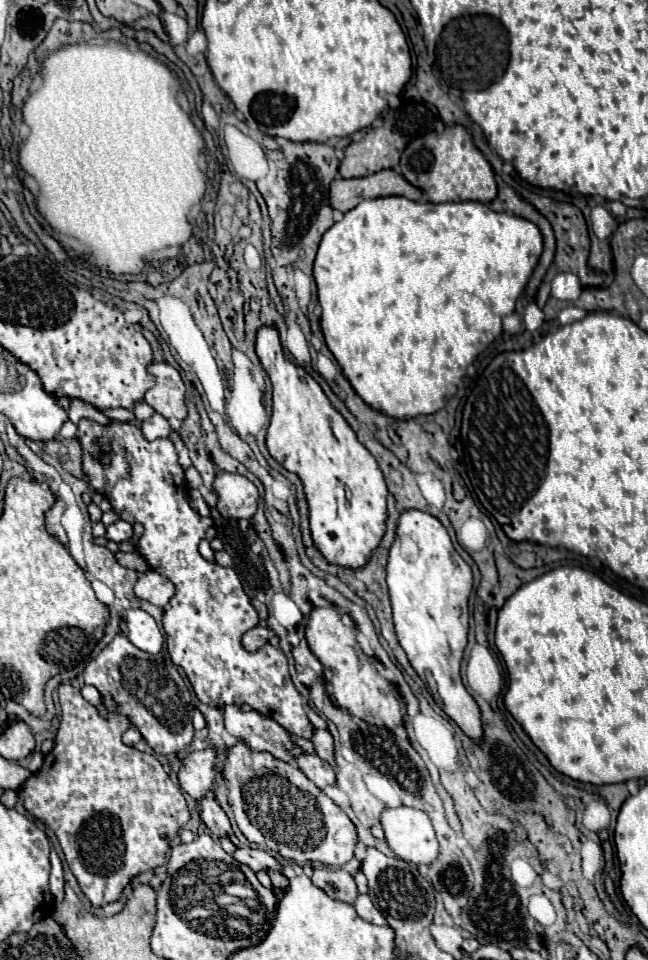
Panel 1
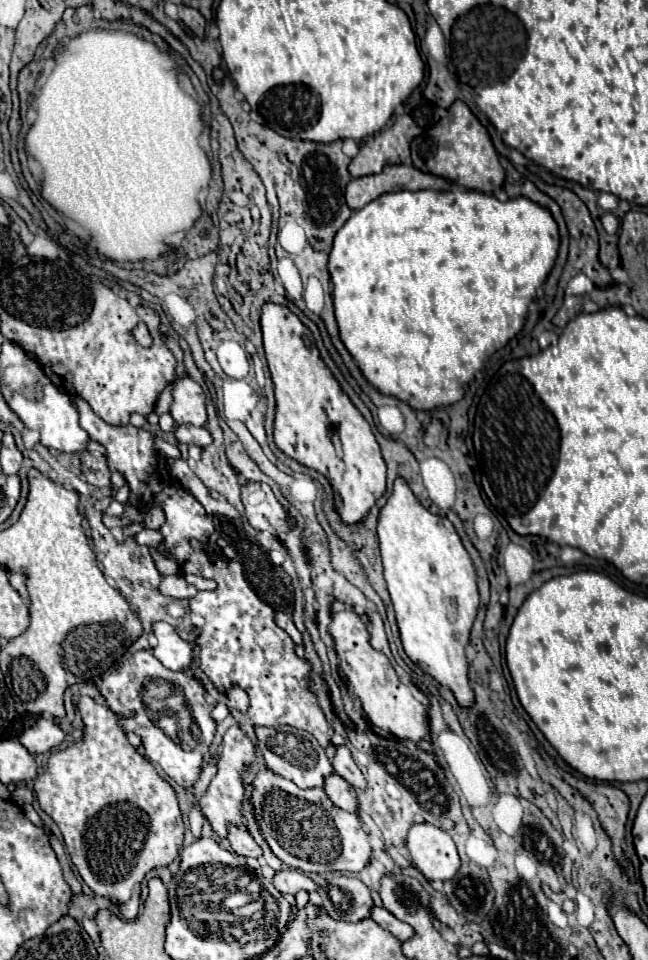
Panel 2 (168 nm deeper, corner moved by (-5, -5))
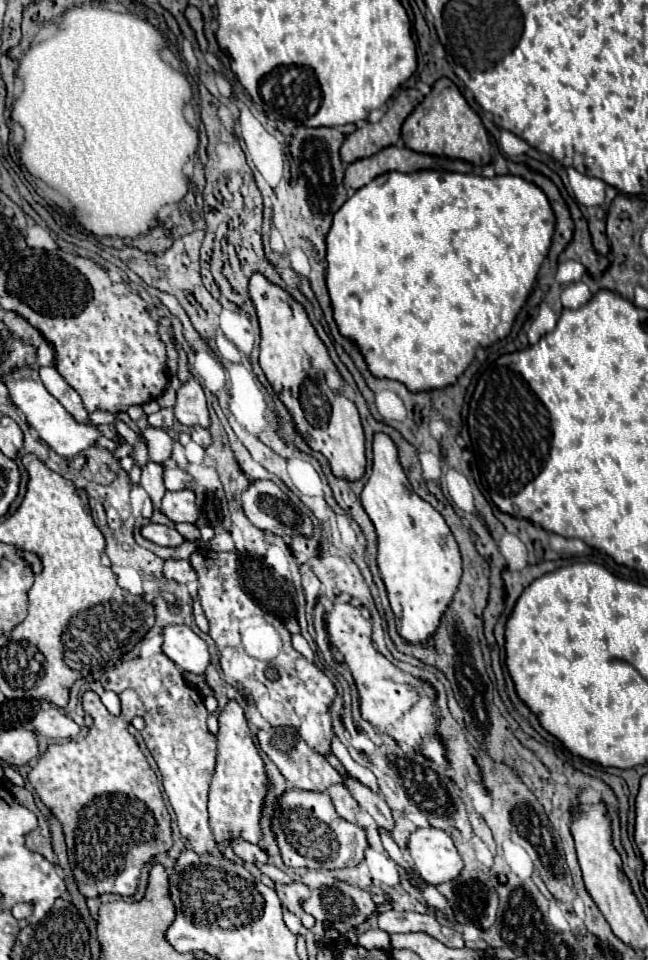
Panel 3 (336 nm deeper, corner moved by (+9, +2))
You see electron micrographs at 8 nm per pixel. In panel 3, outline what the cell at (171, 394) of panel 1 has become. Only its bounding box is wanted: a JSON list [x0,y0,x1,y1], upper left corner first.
[172,378,210,428]

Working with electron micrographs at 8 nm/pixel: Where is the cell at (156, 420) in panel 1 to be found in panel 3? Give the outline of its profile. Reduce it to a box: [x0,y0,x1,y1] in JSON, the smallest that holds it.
[190,426,212,446]

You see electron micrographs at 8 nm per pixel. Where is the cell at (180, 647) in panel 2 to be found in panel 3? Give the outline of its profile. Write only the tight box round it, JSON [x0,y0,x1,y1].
[162,624,210,674]

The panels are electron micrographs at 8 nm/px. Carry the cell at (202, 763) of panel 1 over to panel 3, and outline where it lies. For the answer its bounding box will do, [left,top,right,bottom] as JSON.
[208,702,268,844]

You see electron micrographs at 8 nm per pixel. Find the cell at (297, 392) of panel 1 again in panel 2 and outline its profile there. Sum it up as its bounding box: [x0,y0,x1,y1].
[262,303,386,523]

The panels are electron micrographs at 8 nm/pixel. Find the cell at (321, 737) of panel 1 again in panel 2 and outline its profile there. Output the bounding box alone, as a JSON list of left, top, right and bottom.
[332,747,366,789]

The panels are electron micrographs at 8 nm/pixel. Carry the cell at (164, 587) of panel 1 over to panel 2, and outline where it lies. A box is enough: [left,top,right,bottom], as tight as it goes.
[160,573,198,599]

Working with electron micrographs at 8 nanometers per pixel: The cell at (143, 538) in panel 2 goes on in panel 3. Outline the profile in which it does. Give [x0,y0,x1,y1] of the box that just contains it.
[142,522,184,546]

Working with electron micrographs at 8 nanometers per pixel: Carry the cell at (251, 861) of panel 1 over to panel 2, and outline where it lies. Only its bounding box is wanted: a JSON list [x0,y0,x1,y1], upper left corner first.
[274,869,318,893]

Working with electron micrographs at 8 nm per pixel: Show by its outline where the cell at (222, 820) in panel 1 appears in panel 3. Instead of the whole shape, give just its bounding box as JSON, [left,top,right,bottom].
[230,838,266,864]

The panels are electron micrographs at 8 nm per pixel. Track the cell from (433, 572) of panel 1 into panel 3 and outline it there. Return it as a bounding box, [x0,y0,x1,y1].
[362,436,462,646]

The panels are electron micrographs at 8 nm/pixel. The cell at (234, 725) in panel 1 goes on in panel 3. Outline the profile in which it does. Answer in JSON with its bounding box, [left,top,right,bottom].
[258,726,342,792]

